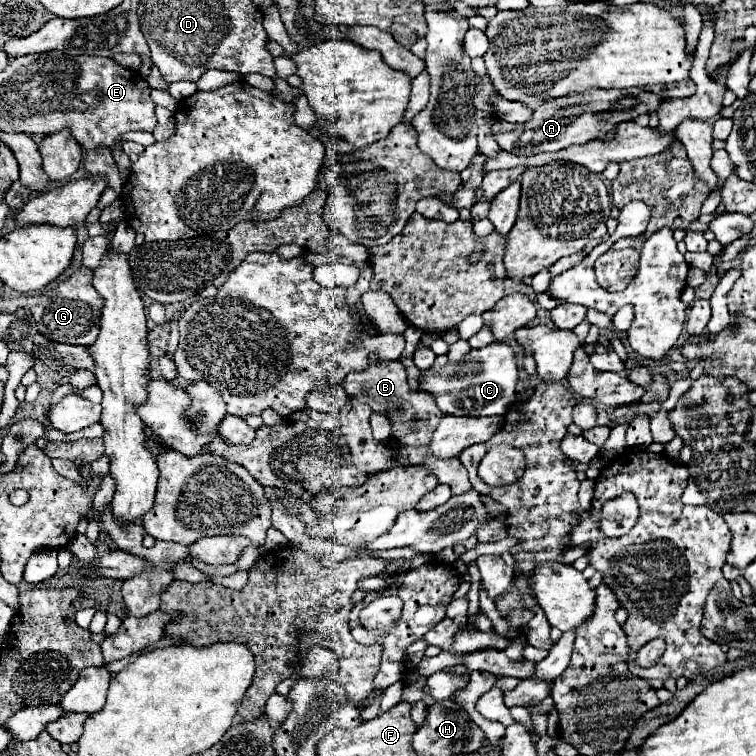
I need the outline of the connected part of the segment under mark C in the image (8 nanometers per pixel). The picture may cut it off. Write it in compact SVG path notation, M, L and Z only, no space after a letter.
M491 343L483 349L471 349L463 361L447 361L447 365L433 373L421 371L417 391L427 391L435 397L437 407L443 415L455 417L483 417L483 415L505 415L509 407L517 401L515 385L517 385L517 363L515 353L505 343Z

